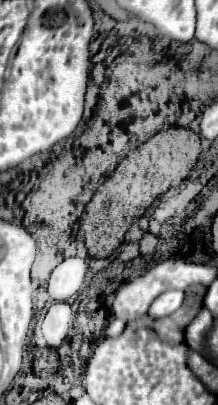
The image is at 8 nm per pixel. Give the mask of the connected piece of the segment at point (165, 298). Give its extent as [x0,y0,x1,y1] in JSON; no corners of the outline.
[149,291,183,319]

